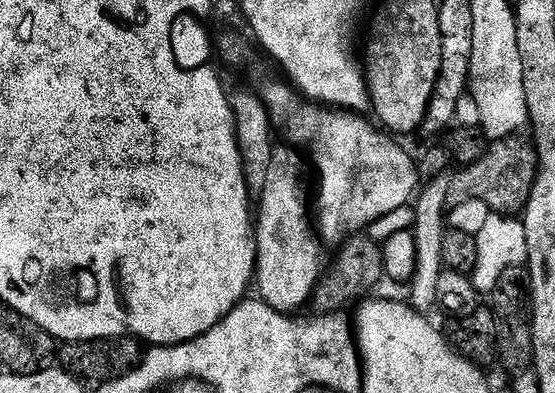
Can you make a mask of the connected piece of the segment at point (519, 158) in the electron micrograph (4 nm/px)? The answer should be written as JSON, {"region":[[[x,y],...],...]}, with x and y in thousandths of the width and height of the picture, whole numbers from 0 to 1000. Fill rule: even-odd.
{"region":[[[932,356],[886,359],[879,366],[874,394],[859,405],[859,415],[832,422],[825,433],[829,440],[822,438],[809,466],[807,524],[845,517],[845,506],[859,506],[874,517],[886,542],[941,545],[962,481],[971,394],[964,387],[962,366],[955,356]]]}

